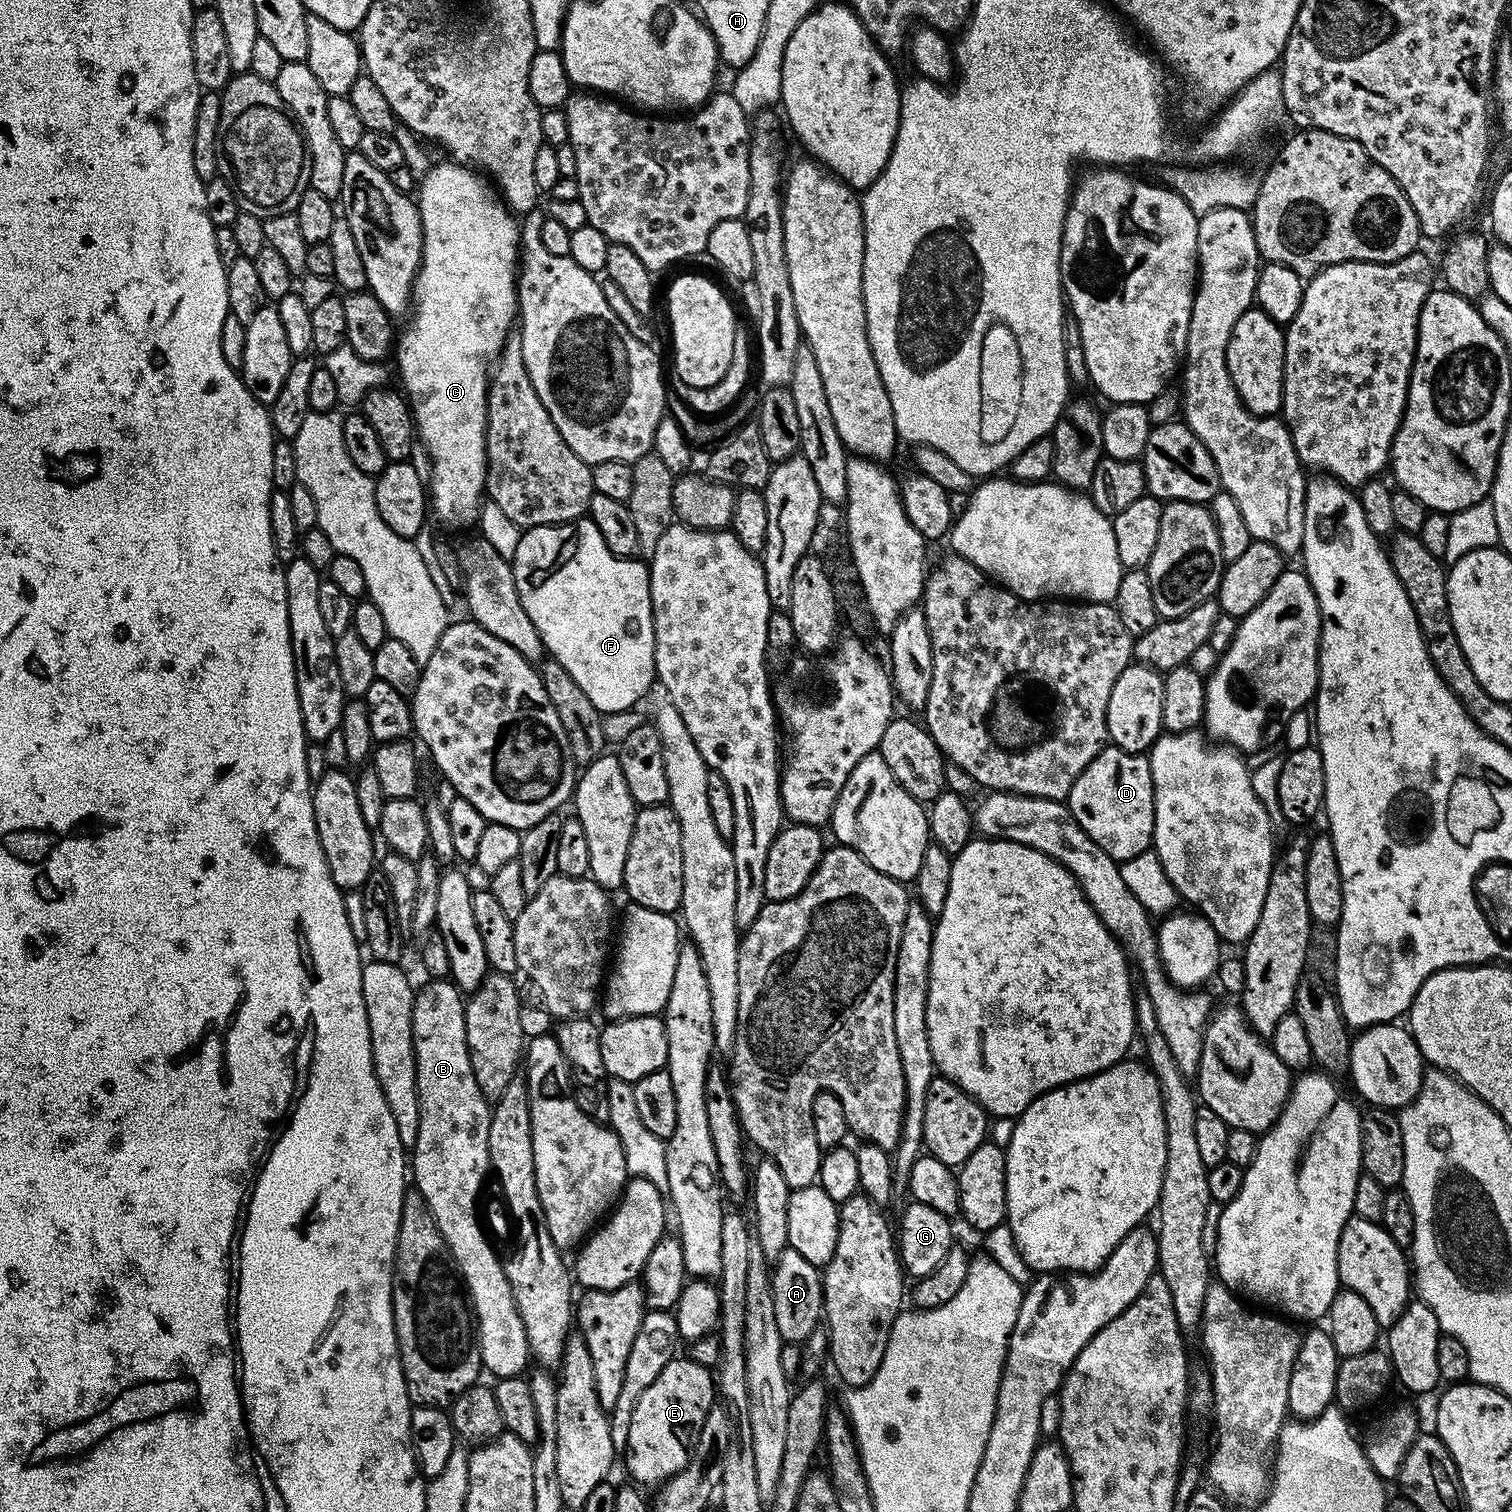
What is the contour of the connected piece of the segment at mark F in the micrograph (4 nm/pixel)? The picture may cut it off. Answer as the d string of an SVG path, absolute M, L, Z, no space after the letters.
M587 518L527 529L521 535L518 550L510 563L522 610L526 610L530 622L534 622L547 655L570 670L570 678L586 690L586 698L594 702L601 714L635 709L639 705L636 703L656 680L656 639L649 565L640 558L614 555L606 542L602 542L598 526Z

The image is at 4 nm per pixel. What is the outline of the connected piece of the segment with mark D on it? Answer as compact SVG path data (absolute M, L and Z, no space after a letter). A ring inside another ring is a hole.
M1106 746L1094 762L1078 774L1074 786L1068 791L1066 803L1078 826L1082 826L1082 830L1086 830L1092 841L1106 850L1112 860L1127 862L1153 847L1154 786L1147 755Z

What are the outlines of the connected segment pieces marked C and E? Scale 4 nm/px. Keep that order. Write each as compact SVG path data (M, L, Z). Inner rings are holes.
M433 163L418 184L420 233L424 241L420 268L412 283L412 321L405 326L400 340L398 336L395 341L394 357L400 367L403 391L412 406L419 443L424 443L423 451L432 459L431 511L436 511L437 518L446 527L464 528L479 521L482 497L488 483L488 381L490 365L504 349L504 343L510 338L511 332L508 331L511 328L513 331L518 316L520 224L502 203L501 197L495 191L488 192L487 186L479 180L481 177L471 167L447 163Z
M689 1358L680 1359L666 1362L662 1374L658 1374L642 1393L642 1398L638 1398L634 1418L630 1418L626 1459L629 1474L640 1486L659 1486L692 1461L693 1451L700 1443L700 1431L714 1406L713 1369Z

